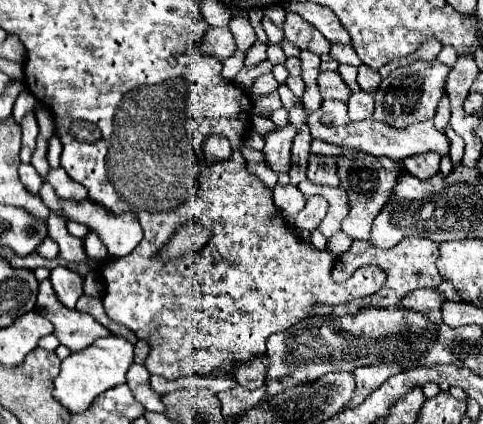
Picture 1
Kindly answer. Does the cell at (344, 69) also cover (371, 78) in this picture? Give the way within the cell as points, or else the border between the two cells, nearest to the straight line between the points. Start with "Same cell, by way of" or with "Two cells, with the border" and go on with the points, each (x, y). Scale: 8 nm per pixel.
Two cells, with the border (358, 67), (357, 82), (359, 83), (360, 90)

